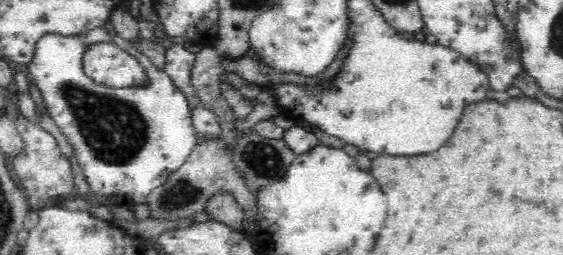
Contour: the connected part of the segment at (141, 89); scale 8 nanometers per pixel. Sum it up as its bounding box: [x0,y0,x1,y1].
[27,27,199,206]

